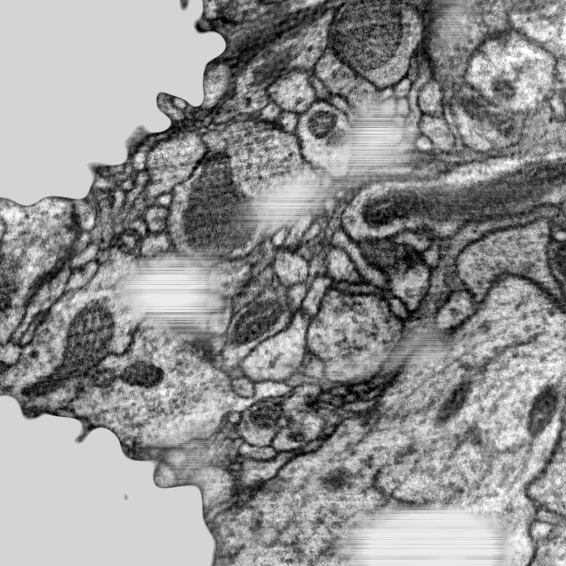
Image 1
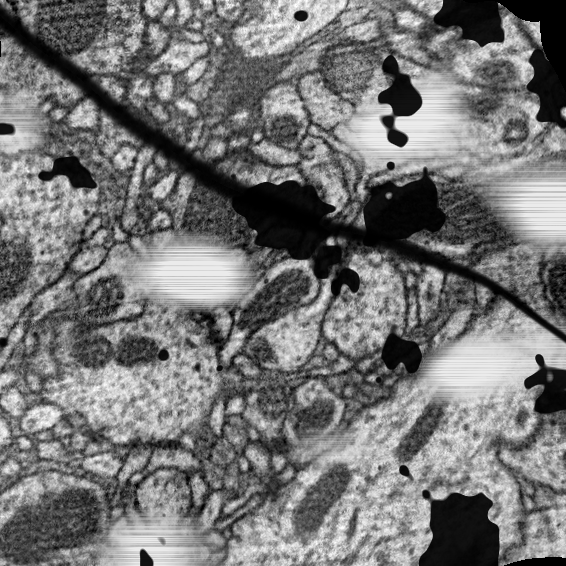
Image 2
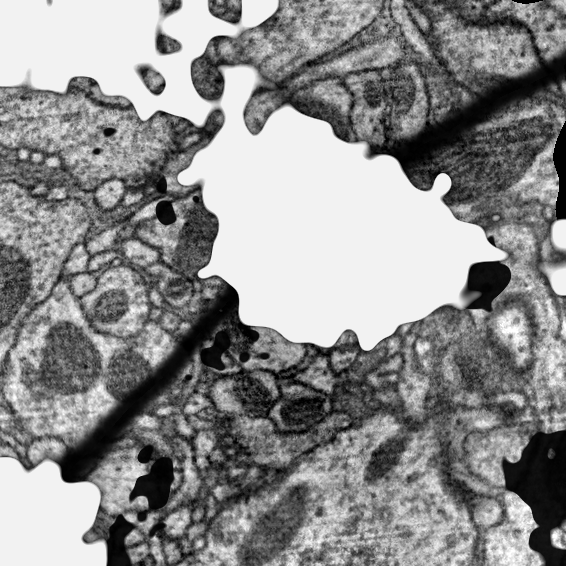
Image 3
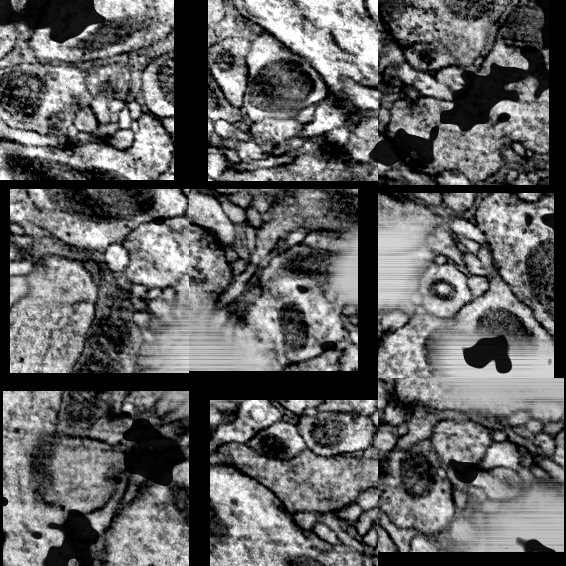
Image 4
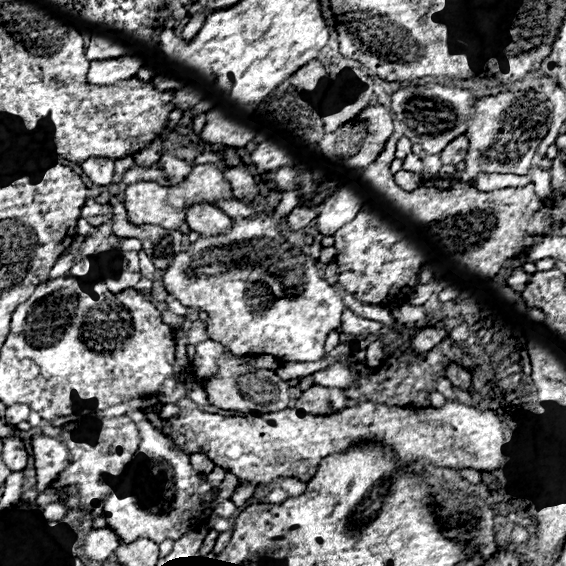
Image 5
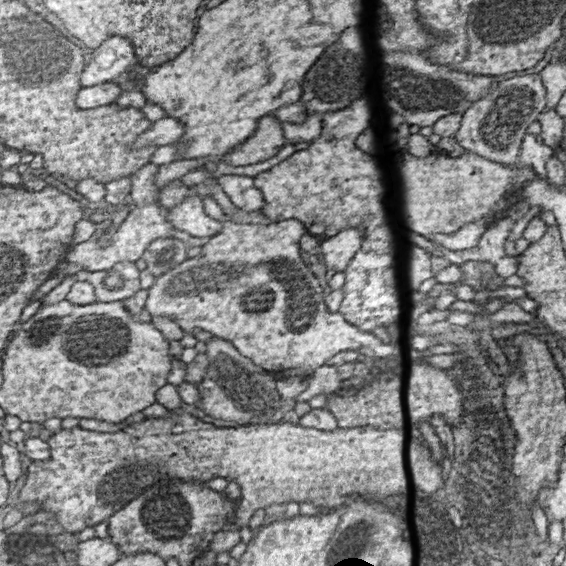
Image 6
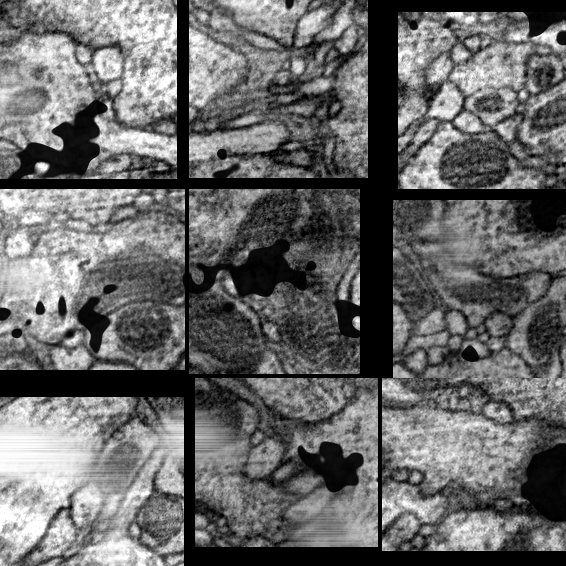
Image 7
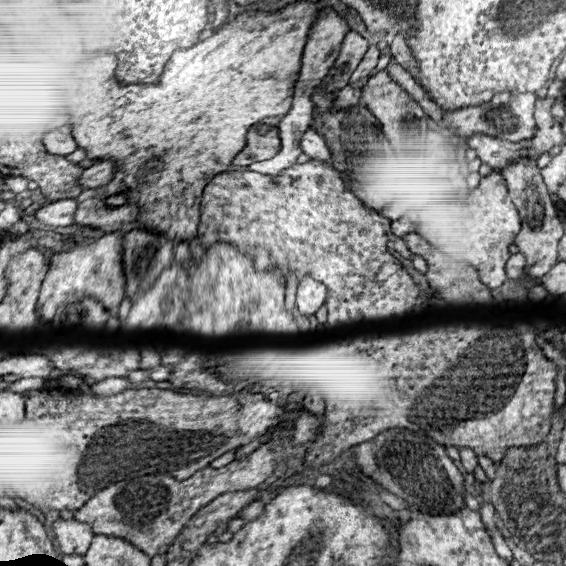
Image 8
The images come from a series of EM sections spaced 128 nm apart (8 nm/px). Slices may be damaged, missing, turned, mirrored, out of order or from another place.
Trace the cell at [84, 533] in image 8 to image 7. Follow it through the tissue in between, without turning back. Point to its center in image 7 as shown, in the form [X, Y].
[70, 363]

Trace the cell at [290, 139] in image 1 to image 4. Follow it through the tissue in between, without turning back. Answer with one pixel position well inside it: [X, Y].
[310, 197]

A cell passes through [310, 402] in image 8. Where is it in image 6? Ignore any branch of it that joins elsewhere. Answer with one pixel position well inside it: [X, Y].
[317, 419]

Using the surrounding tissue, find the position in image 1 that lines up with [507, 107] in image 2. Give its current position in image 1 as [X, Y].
[501, 111]

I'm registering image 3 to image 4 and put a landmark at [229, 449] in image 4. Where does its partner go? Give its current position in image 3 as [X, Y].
[348, 415]

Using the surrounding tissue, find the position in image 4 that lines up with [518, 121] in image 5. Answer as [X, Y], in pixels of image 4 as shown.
[19, 92]

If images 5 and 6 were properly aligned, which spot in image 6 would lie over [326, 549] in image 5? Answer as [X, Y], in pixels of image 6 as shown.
[329, 560]

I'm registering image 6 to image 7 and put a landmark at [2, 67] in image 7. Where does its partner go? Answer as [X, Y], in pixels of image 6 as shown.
[223, 266]

